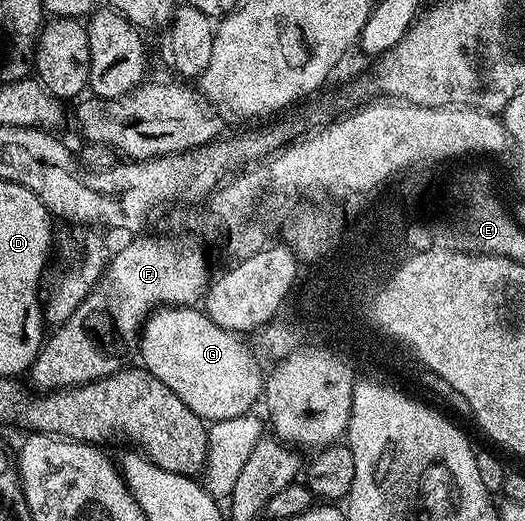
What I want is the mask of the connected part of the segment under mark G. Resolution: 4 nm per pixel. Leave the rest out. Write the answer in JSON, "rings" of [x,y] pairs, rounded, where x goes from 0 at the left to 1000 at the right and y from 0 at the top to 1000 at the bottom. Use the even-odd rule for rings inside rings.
{"rings":[[[310,587],[295,593],[278,612],[259,664],[269,670],[272,708],[297,722],[316,745],[326,745],[387,808],[406,814],[470,797],[501,758],[503,716],[484,695],[470,658],[461,655],[444,633],[411,624],[383,593],[370,587]]]}

